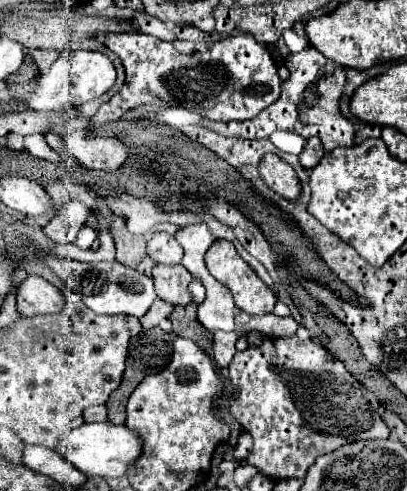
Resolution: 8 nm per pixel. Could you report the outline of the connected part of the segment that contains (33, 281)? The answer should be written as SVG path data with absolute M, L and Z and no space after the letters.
M29 275L19 287L17 287L17 309L25 317L47 315L63 311L65 299L63 293L45 281L39 275Z

